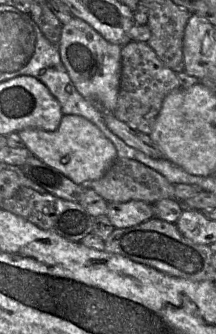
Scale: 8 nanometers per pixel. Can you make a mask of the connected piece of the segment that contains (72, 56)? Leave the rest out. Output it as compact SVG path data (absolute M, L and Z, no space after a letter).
M73 17L68 23L63 25L61 39L57 48L61 61L76 90L84 98L94 101L105 113L113 113L117 106L120 88L122 46L107 41L88 23L77 17Z

